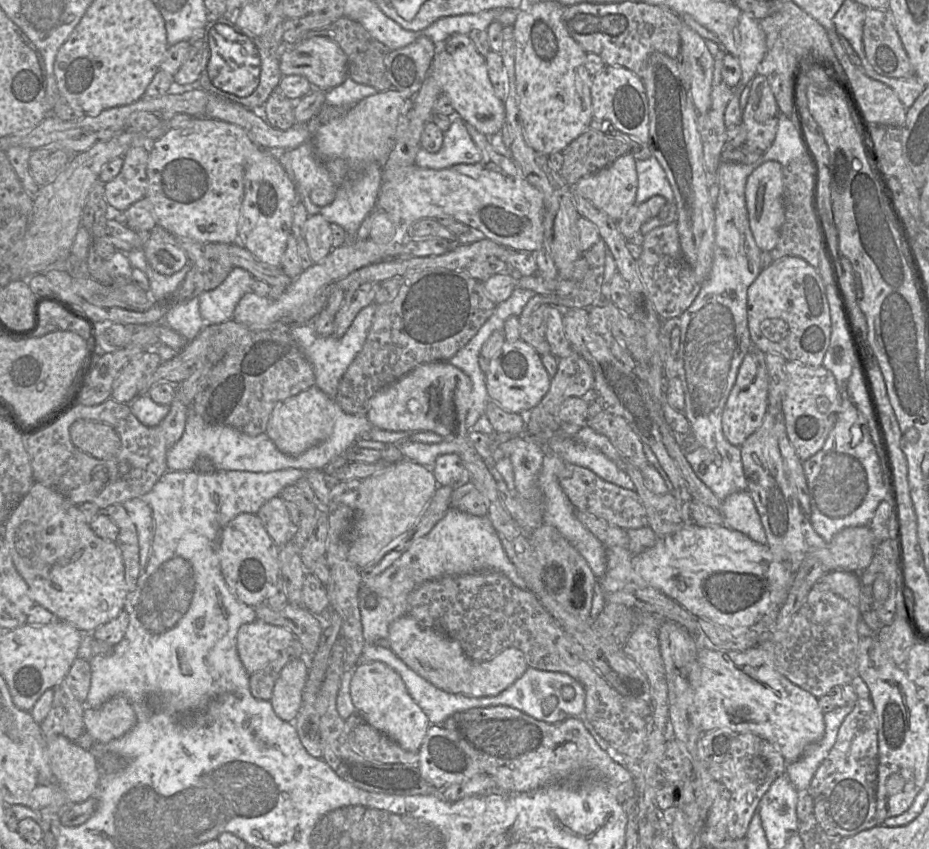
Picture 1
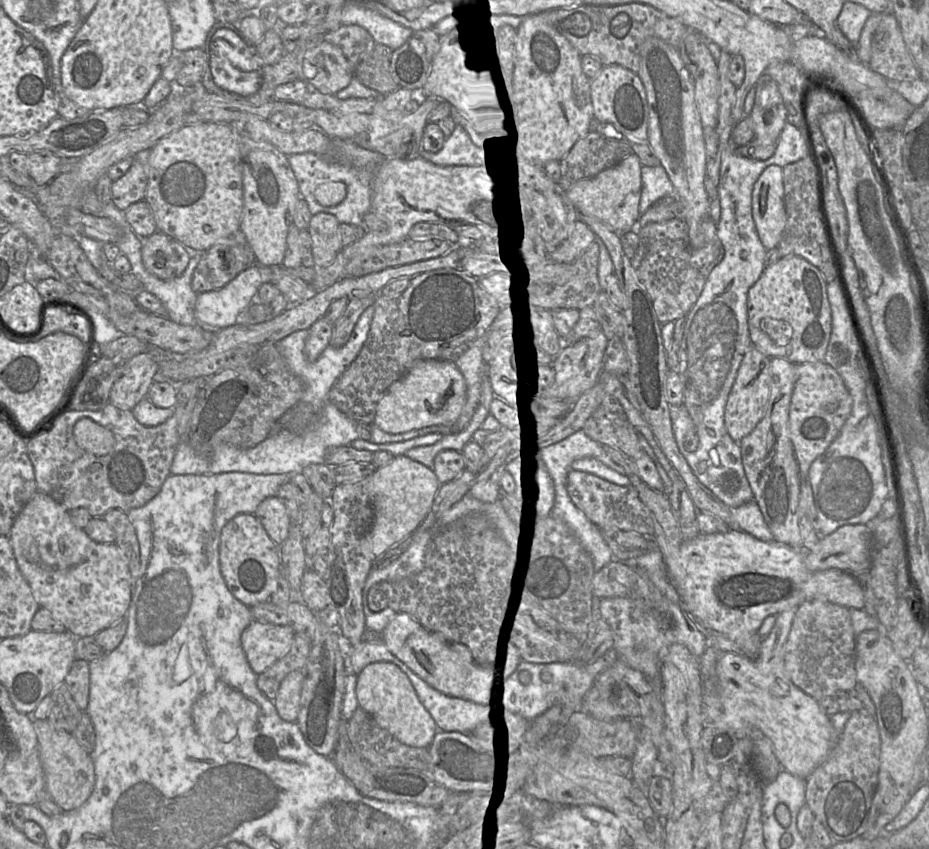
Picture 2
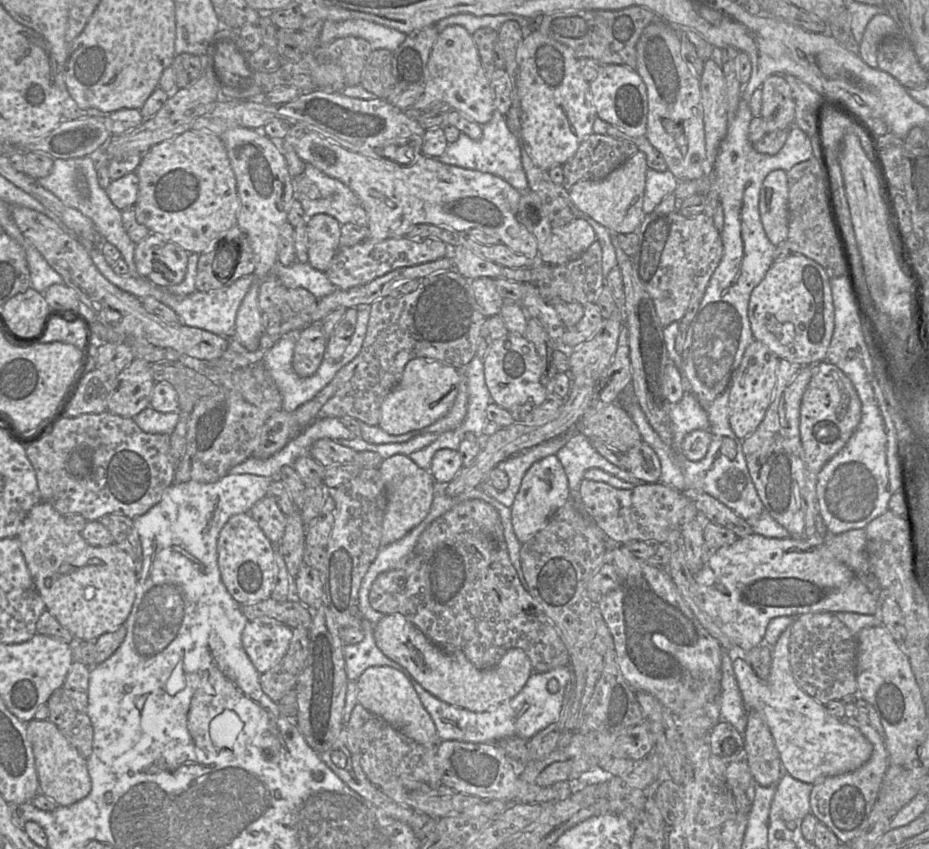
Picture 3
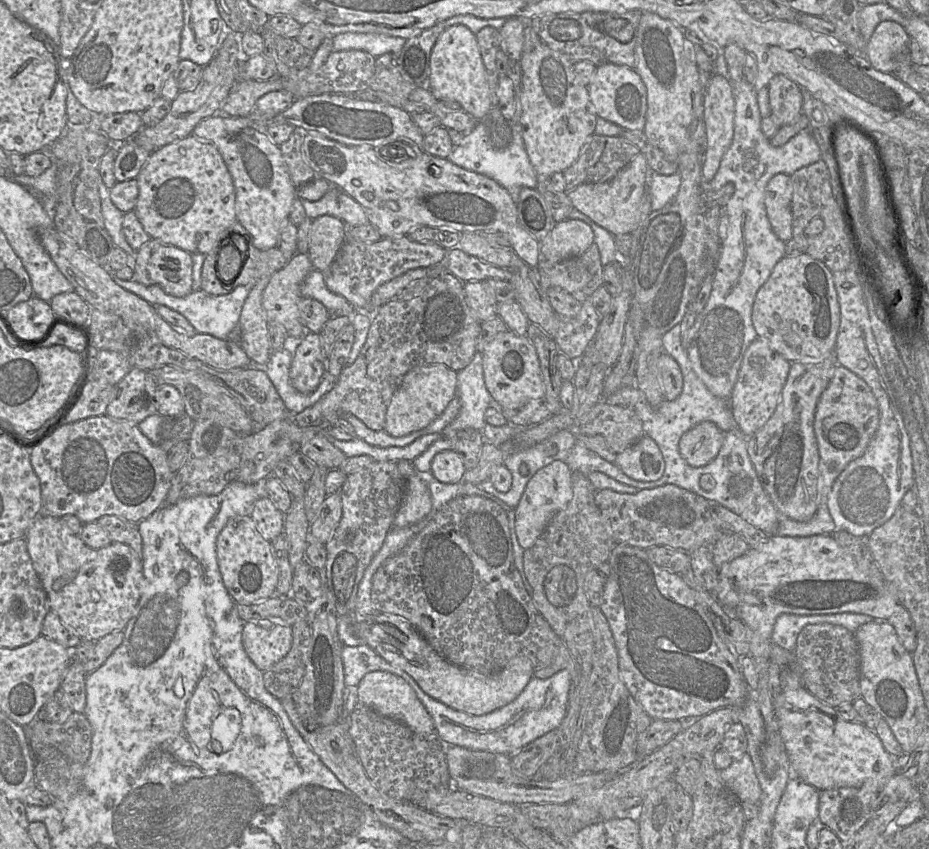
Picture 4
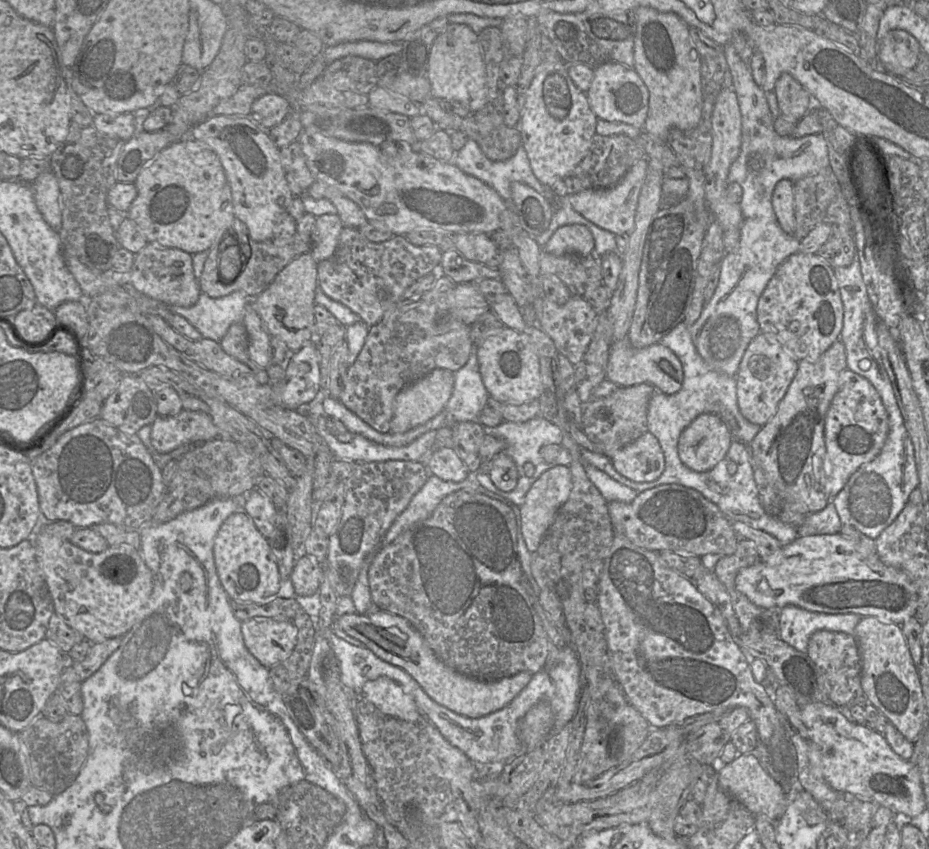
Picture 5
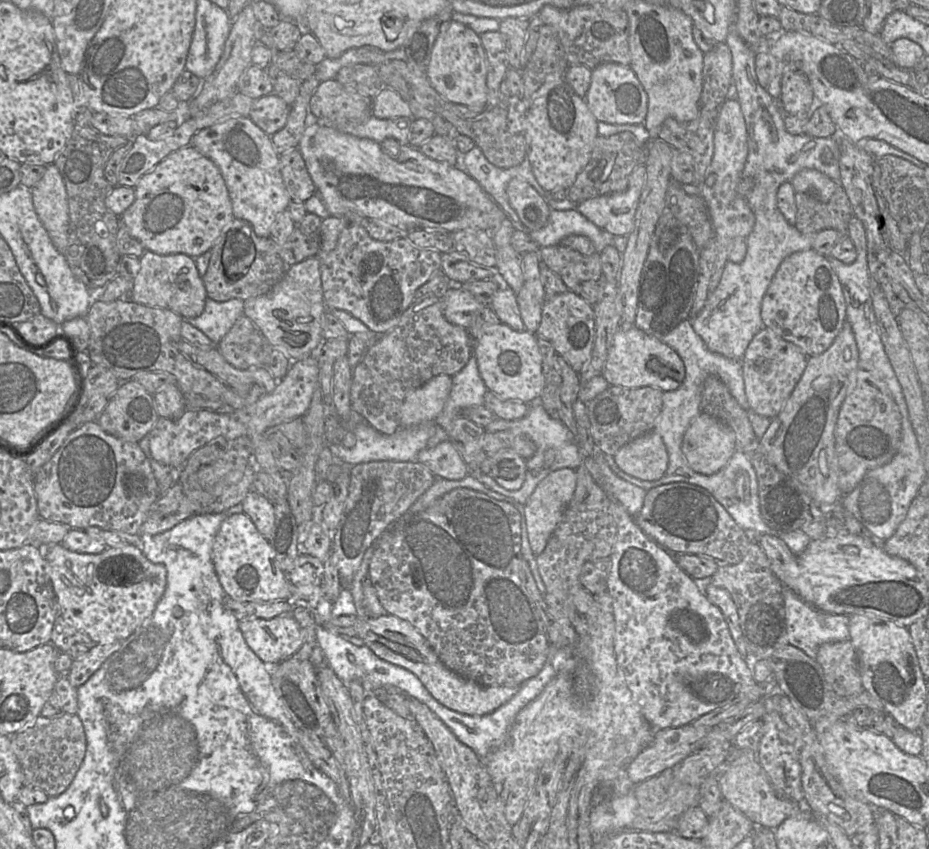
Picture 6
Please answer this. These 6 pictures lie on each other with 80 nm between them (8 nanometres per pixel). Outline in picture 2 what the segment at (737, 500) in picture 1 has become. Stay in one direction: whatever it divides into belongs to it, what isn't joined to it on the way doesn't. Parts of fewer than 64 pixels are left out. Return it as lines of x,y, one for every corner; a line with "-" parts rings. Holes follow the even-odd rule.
755,500
731,508
731,513
738,529
765,542
774,540
774,536
768,528
763,514

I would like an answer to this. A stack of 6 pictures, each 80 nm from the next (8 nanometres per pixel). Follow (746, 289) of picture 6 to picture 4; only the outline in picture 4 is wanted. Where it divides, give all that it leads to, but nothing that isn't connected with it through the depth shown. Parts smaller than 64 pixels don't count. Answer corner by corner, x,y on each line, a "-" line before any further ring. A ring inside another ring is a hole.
745,79
731,83
735,97
733,140
713,179
702,181
702,189
719,190
727,183
733,183
735,191
724,208
729,219
729,226
726,238
722,241
713,277
712,291
706,305
697,315
689,330
686,348
692,369
707,389
714,396
721,399
727,397
728,400
737,381
744,353
758,337
752,322
755,296
760,287
768,280
777,262
785,256
786,242
775,234
767,216
764,202
766,186
777,173
792,175
796,170
821,160
820,148
809,129
800,131
782,146
771,145
769,138
761,129
762,116
757,101
757,90

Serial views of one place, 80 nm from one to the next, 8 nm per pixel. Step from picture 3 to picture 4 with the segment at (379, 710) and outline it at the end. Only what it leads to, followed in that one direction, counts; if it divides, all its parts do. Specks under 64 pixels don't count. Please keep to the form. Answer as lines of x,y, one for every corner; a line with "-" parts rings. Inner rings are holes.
388,671
367,673
357,686
358,701
379,714
402,722
424,737
435,736
434,722
412,687
400,676

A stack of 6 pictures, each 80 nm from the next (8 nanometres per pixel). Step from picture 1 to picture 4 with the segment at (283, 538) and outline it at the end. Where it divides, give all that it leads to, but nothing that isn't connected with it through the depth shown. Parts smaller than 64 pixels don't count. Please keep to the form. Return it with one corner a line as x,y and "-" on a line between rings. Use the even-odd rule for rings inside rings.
266,495
255,501
250,516
263,538
269,542
284,530
284,513

